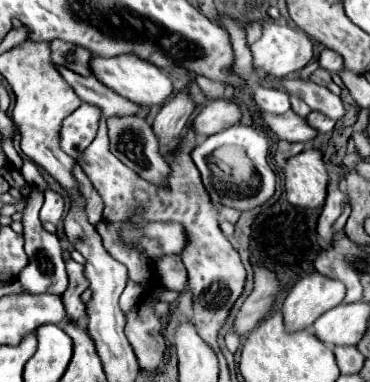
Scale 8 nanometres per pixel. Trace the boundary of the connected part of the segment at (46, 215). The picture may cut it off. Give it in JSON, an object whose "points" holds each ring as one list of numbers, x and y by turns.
{"points":[[46,191,46,199,40,211,40,221,50,221,50,223,60,223,66,213,66,197,56,193,56,191]]}

